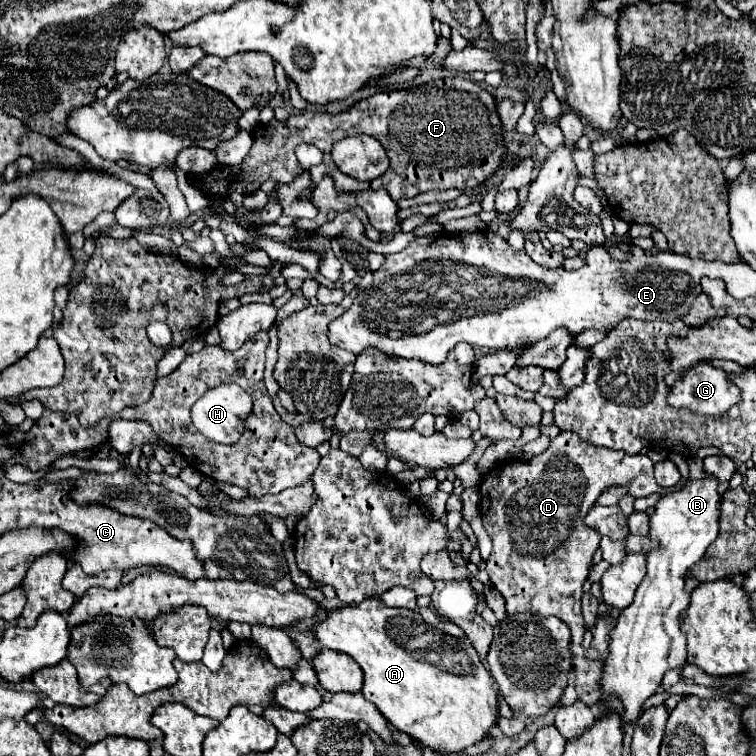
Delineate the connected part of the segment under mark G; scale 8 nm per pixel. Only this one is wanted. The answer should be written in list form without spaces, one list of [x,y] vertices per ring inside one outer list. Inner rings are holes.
[[[697,363],[669,393],[669,405],[715,417],[723,415],[737,401],[739,389],[729,381],[729,373],[703,363]]]

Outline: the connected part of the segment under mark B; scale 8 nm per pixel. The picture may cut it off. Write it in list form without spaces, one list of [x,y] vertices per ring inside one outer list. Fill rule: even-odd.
[[[709,473],[705,479],[689,479],[683,489],[665,493],[651,515],[649,537],[657,539],[661,547],[647,553],[647,575],[637,587],[633,603],[617,619],[603,669],[603,691],[615,693],[623,701],[627,721],[639,717],[641,705],[659,689],[669,669],[685,665],[685,633],[679,621],[681,611],[689,605],[689,595],[683,589],[685,573],[719,535],[721,495],[717,487],[719,479]]]

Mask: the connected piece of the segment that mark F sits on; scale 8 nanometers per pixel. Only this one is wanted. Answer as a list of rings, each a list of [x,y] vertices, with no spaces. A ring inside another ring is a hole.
[[[459,75],[437,79],[419,87],[375,93],[373,97],[361,99],[347,111],[335,115],[325,111],[299,111],[293,113],[287,123],[271,119],[267,125],[253,129],[253,141],[253,149],[241,165],[217,165],[217,169],[203,177],[191,177],[193,183],[207,191],[209,197],[221,199],[227,199],[233,191],[249,195],[257,191],[267,179],[289,183],[299,173],[303,173],[303,167],[295,157],[295,147],[299,143],[315,143],[315,147],[323,151],[325,159],[321,165],[309,169],[313,185],[317,185],[323,175],[331,173],[337,189],[341,191],[385,187],[389,195],[399,201],[433,189],[443,191],[451,187],[477,187],[487,181],[489,173],[497,171],[505,157],[503,125],[497,115],[495,97],[483,83],[475,83]],[[357,133],[373,135],[389,157],[389,169],[379,179],[369,183],[361,183],[341,173],[331,159],[331,147],[337,141]]]

